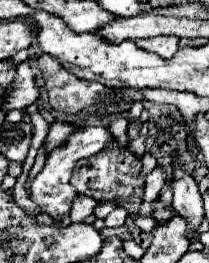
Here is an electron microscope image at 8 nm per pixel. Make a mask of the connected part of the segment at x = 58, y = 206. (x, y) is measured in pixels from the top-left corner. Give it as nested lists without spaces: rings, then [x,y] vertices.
[[[82,127],[80,133],[72,133],[72,137],[68,137],[68,141],[60,149],[56,149],[56,153],[48,155],[44,169],[30,183],[30,189],[28,189],[30,191],[30,199],[34,203],[38,203],[42,207],[42,211],[48,213],[48,215],[52,215],[56,221],[68,217],[70,205],[72,205],[72,201],[76,197],[76,191],[70,185],[70,177],[72,177],[76,161],[82,159],[82,157],[96,155],[110,141],[112,141],[112,135],[110,135],[110,131],[106,127]]]

